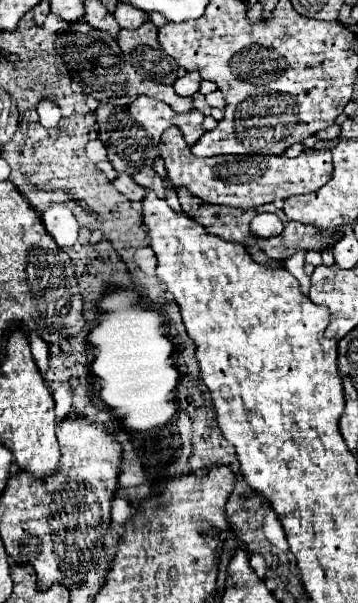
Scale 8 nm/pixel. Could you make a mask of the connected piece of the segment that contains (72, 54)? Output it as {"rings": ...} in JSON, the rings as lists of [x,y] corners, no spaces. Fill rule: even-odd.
{"rings":[[[85,21],[69,23],[69,29],[57,35],[55,49],[59,57],[65,61],[65,65],[69,67],[71,79],[83,87],[85,95],[91,95],[97,101],[111,103],[111,105],[129,105],[137,95],[147,95],[171,105],[175,113],[187,113],[193,109],[191,99],[179,97],[171,85],[139,79],[133,67],[127,61],[123,61],[123,53],[115,43],[115,39],[109,33],[91,29],[91,25],[87,25]]]}

